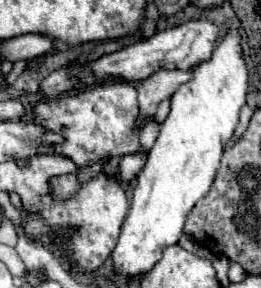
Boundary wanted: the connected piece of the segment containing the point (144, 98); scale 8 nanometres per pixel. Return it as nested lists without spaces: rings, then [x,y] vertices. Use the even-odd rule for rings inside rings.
[[[161,68],[155,74],[151,74],[145,80],[137,82],[137,92],[139,92],[139,108],[145,120],[149,120],[155,110],[157,104],[165,98],[171,98],[177,88],[185,82],[189,82],[193,78],[193,68],[191,70],[167,70]]]

